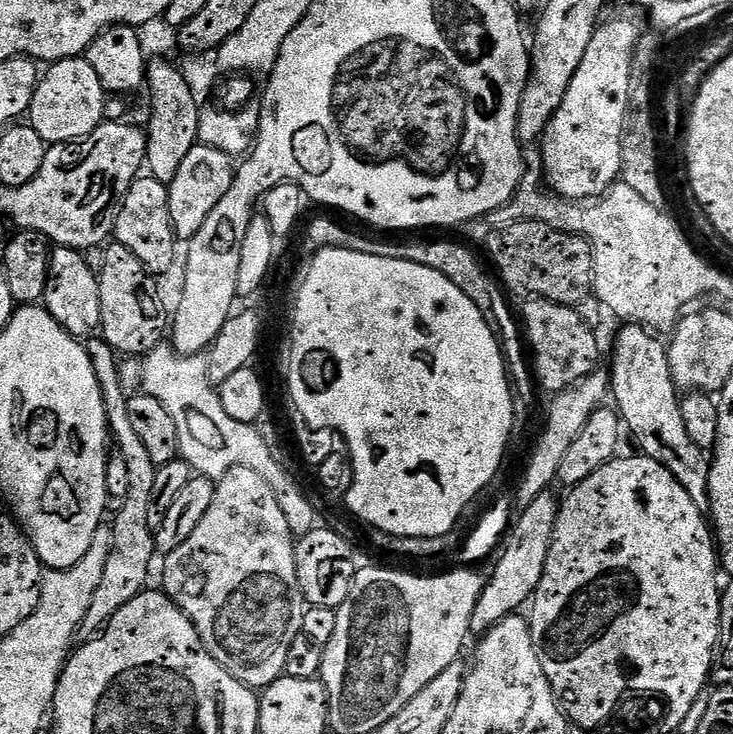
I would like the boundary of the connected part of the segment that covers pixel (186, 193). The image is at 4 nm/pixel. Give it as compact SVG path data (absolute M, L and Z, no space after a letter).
M196 143L186 154L182 166L178 166L178 174L174 174L168 185L168 201L170 202L170 218L181 241L187 242L202 230L202 222L210 218L210 210L222 202L226 190L230 190L234 175L234 160L228 153L218 150L209 144Z

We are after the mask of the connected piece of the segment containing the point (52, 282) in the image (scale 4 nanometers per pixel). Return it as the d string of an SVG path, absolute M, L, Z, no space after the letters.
M53 247L48 285L42 301L43 307L68 331L69 336L77 338L91 337L99 329L102 318L100 278L97 269L93 265L91 268L84 256L87 255L83 251L74 248Z

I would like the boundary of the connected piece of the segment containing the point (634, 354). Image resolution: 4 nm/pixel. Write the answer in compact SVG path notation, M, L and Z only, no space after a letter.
M625 323L624 328L616 336L616 341L612 344L612 368L610 367L610 396L614 401L614 407L622 421L623 427L630 435L636 439L636 444L641 453L650 457L654 462L666 466L674 478L678 478L678 486L690 494L694 506L703 513L709 511L708 507L708 479L710 478L710 456L705 449L694 446L694 441L686 431L686 425L682 419L682 410L680 409L681 397L678 395L678 389L672 383L672 372L668 369L668 350L662 343L655 340L649 329L642 324Z

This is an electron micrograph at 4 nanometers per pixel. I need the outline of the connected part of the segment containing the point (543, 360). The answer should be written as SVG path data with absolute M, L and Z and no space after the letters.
M529 299L524 308L526 340L536 351L534 372L544 384L560 383L568 386L574 377L583 378L597 367L596 359L600 356L600 348L596 345L596 336L588 329L588 324L579 316L575 307L566 304L551 304L548 300Z

